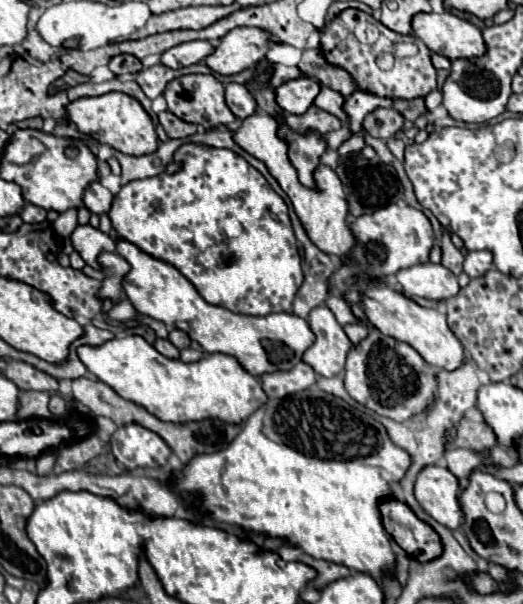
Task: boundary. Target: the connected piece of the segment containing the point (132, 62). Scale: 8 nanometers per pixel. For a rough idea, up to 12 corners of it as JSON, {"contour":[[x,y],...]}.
{"contour":[[130,54],[110,60],[110,70],[116,76],[138,74],[142,64]]}

